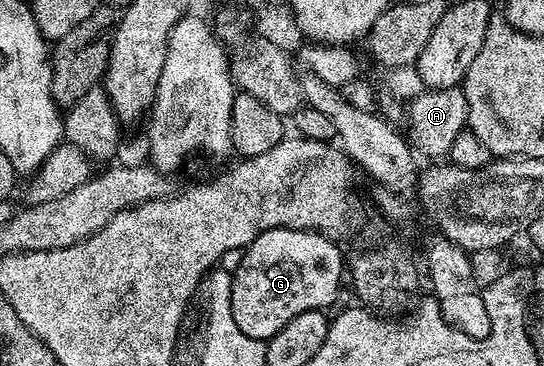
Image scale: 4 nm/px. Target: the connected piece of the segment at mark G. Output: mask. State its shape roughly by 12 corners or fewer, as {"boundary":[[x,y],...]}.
{"boundary":[[269,229],[231,277],[237,329],[269,340],[327,309],[345,279],[340,244]]}

